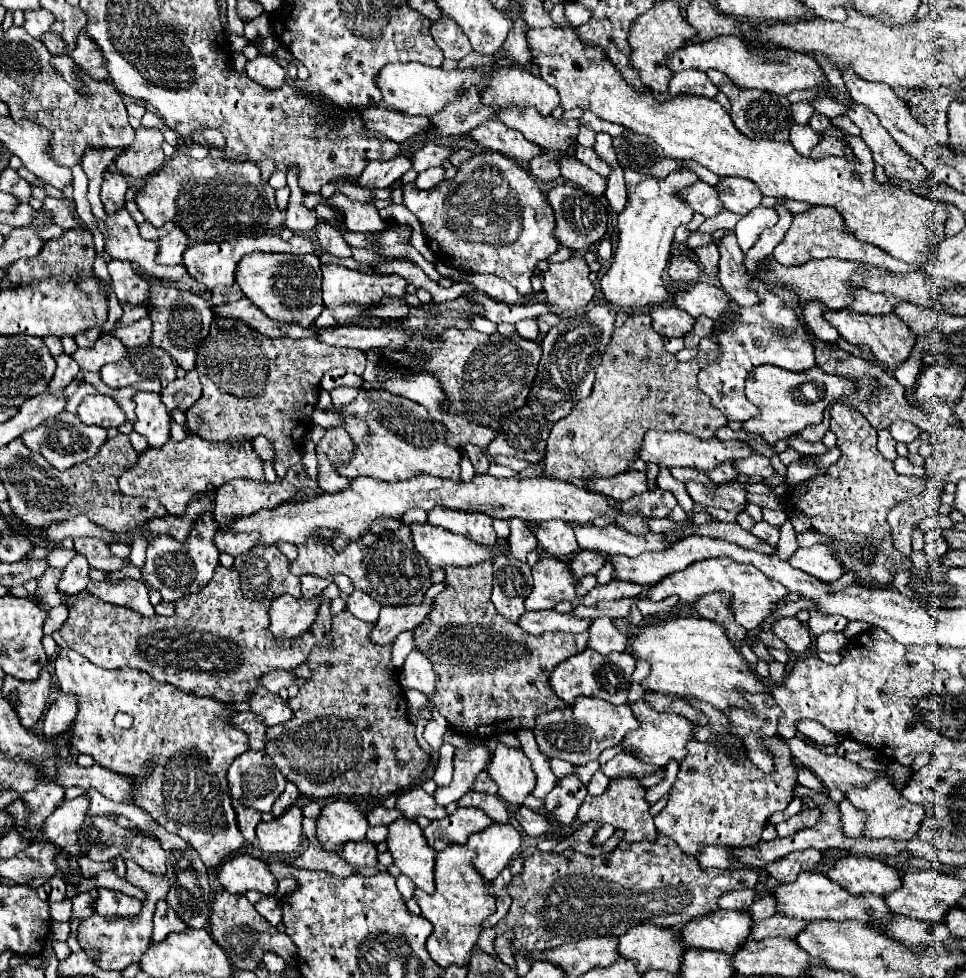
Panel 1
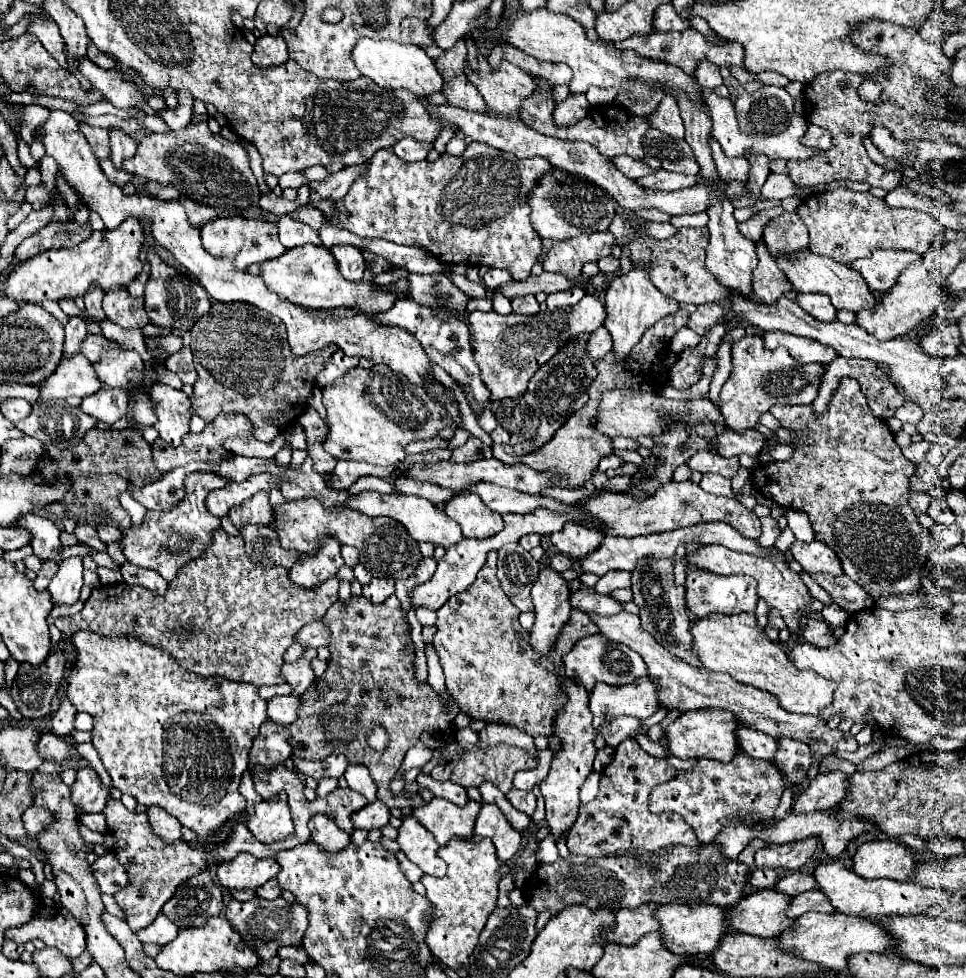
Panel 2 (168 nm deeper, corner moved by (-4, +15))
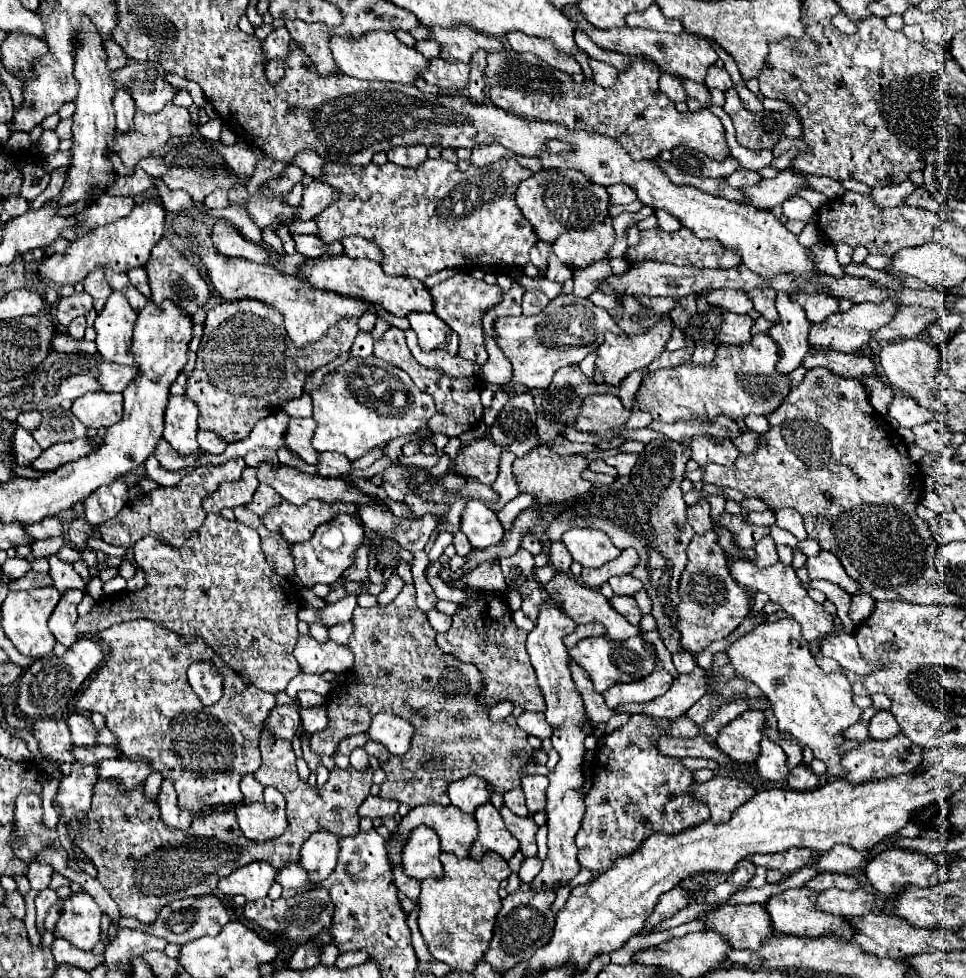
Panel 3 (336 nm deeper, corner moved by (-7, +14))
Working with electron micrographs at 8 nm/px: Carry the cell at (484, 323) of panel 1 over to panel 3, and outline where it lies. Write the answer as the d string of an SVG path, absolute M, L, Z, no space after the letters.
M408 314L412 330L418 334L422 350L440 348L458 354L458 334L436 314Z

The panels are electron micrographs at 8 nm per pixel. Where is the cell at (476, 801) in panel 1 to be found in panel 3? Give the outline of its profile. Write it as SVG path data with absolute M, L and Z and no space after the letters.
M506 806L500 810L504 822L506 822L506 828L516 836L516 840L520 842L520 850L524 856L536 856L536 832L538 832L538 826L536 822L532 820L532 816L526 816L526 818L520 818L516 814L512 814Z

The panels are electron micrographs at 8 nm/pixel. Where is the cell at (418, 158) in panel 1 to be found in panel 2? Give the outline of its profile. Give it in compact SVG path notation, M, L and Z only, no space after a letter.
M409 137L401 139L399 143L393 145L393 151L399 159L403 161L423 161L427 157L427 153L433 149L433 143L423 143L423 141L413 141Z

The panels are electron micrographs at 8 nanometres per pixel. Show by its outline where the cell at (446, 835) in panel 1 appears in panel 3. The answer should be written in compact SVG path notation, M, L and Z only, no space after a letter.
M432 804L432 806L412 808L412 810L402 818L402 822L398 824L398 828L390 834L390 838L386 840L388 860L390 860L390 866L392 866L392 868L396 868L396 866L402 862L400 854L402 854L402 850L404 850L404 846L406 846L406 842L408 842L412 830L414 830L416 826L420 826L420 824L432 828L432 830L438 834L442 852L454 854L454 856L458 856L458 858L466 858L466 856L468 856L468 848L472 846L472 842L476 840L476 834L478 834L478 826L476 826L474 816L472 816L472 814L464 814L464 812L462 812L460 808L456 808L456 806L436 806L436 804Z

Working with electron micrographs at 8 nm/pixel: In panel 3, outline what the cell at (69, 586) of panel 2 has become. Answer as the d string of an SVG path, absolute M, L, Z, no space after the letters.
M72 590L66 596L62 596L58 606L56 606L56 610L54 610L54 614L48 620L50 632L66 648L70 648L78 640L78 636L80 636L78 630L74 628L74 624L76 624L76 618L78 618L76 606L82 600L82 596L84 594L80 594L80 590Z

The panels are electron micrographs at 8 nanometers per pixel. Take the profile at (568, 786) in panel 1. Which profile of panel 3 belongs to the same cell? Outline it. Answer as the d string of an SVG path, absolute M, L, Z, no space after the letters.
M550 600L546 606L542 606L542 612L538 616L538 622L534 626L534 630L528 634L528 654L532 658L532 666L536 670L538 676L538 684L540 690L544 694L546 700L546 720L556 726L554 728L554 736L552 736L552 746L554 750L560 754L560 762L556 764L556 768L548 774L548 806L546 806L546 816L548 816L548 856L544 860L542 870L538 872L538 876L532 880L530 888L532 890L556 890L558 884L566 884L570 882L578 872L580 872L580 864L578 864L578 848L574 842L574 836L580 828L582 816L584 816L584 794L580 792L580 786L584 784L584 776L580 772L582 760L584 760L584 738L592 732L588 722L586 722L586 708L584 702L572 682L570 676L570 666L568 666L568 650L564 646L564 636L570 634L570 630L576 628L576 624L566 616L560 614L560 608L554 606L554 602Z

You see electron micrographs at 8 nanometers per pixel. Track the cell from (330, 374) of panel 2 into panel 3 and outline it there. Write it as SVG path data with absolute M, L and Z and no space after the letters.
M358 332L354 346L350 350L350 356L358 356L358 358L368 358L372 354L372 334L370 332Z

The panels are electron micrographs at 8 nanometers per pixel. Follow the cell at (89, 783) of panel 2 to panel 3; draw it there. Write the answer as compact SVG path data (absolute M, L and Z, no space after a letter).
M116 758L116 760L102 760L98 764L100 778L120 778L124 786L136 786L136 782L144 782L152 774L152 766L144 760L130 760L130 758Z

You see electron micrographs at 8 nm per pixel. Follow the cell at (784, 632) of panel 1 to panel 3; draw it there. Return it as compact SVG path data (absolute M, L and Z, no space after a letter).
M832 634L824 640L820 640L820 652L824 656L836 660L846 670L850 670L854 674L860 674L860 676L868 676L874 670L882 668L880 662L868 662L860 654L856 638L852 634Z

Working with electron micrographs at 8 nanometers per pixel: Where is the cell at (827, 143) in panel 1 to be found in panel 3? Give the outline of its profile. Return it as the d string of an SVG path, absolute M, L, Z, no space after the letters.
M780 138L780 142L774 148L774 160L770 166L776 170L786 170L786 166L792 164L794 156L802 148L804 148L804 142L800 142L798 138Z

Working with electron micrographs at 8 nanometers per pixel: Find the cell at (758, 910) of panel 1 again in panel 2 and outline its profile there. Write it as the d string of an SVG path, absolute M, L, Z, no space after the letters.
M789 873L785 877L781 877L775 887L775 891L781 891L785 895L799 895L803 891L809 891L809 889L817 889L817 883L813 881L813 875L803 875L803 873Z

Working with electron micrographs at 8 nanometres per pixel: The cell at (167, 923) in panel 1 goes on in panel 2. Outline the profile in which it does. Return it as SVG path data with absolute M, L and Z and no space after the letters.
M159 913L157 919L147 927L137 931L137 937L141 943L157 943L157 945L165 945L169 941L173 941L173 937L177 937L179 927L175 925L175 921L171 921L165 913Z

